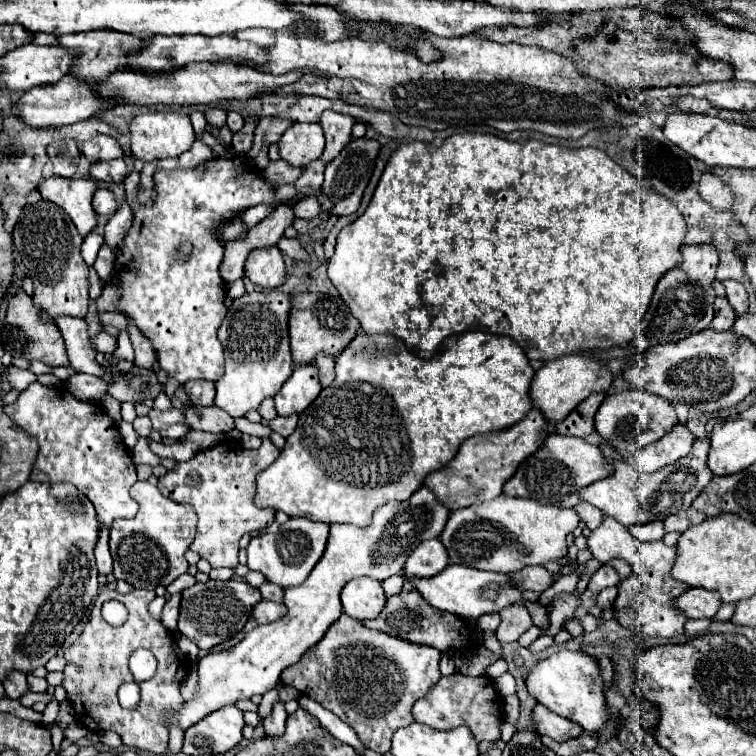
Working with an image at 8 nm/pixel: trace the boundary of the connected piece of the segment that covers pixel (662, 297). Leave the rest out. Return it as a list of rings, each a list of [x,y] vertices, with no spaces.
[[[682,245],[682,257],[684,263],[666,273],[656,285],[650,309],[642,319],[640,331],[636,333],[636,339],[630,341],[630,345],[636,347],[638,353],[644,353],[654,345],[676,343],[690,337],[690,333],[700,333],[710,327],[710,321],[714,317],[712,303],[716,293],[712,289],[712,281],[716,279],[718,251],[712,249],[712,245]]]

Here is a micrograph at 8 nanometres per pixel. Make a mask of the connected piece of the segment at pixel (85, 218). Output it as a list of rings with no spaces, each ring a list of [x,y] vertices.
[[[50,177],[38,187],[44,199],[60,205],[70,215],[82,237],[92,233],[94,227],[98,225],[98,215],[92,209],[92,195],[96,189],[98,185],[94,179],[64,179],[64,177]]]

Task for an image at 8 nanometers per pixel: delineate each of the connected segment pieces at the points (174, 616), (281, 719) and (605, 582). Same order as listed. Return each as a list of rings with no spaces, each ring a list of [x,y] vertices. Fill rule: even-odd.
[[[174,593],[168,597],[164,609],[162,609],[162,615],[160,615],[160,621],[166,629],[170,631],[176,631],[176,621],[178,621],[178,607],[180,607],[180,593]]]
[[[278,699],[278,701],[274,703],[272,713],[262,721],[262,725],[264,725],[264,729],[266,729],[266,735],[282,735],[286,717],[288,717],[288,713],[286,713],[286,709],[284,709],[284,701]]]
[[[602,565],[602,567],[600,567],[600,569],[590,577],[588,589],[590,589],[592,593],[600,593],[600,591],[606,589],[606,587],[618,585],[618,581],[620,581],[618,573],[616,573],[610,565]]]

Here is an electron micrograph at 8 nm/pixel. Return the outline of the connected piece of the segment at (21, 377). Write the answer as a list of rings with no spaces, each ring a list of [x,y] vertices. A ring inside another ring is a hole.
[[[8,367],[8,381],[12,385],[12,389],[16,391],[24,391],[30,383],[36,381],[36,375],[28,369],[18,369],[18,367]]]

